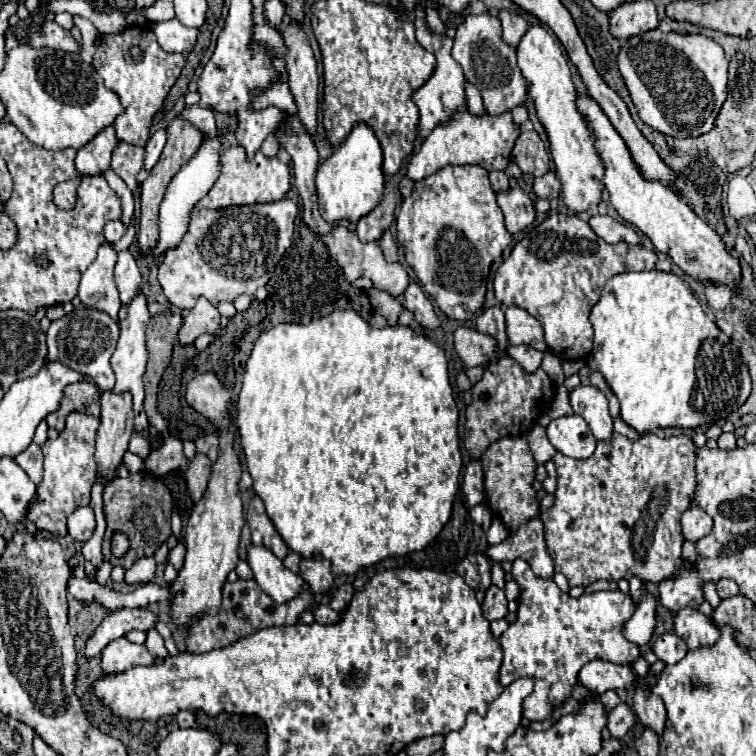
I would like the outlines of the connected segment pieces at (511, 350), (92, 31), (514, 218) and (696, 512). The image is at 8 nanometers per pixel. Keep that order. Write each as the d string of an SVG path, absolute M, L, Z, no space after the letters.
M509 346L507 354L527 372L533 374L535 370L539 370L541 362L543 362L543 354L531 346Z
M73 16L73 24L81 30L83 38L81 38L81 58L91 64L91 58L95 54L95 48L97 48L97 42L99 42L99 32L97 28L93 26L93 22L81 18L81 16Z
M509 188L507 192L497 192L497 204L505 214L505 228L511 234L521 232L535 220L533 200L521 188Z
M691 506L683 512L681 526L683 526L685 540L697 542L699 538L703 538L711 530L711 518L699 506Z

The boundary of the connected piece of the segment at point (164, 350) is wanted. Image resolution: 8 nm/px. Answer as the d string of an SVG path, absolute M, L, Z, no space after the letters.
M175 310L171 314L155 314L147 324L147 350L149 362L147 372L143 376L145 382L145 412L149 416L149 424L157 432L167 432L167 422L157 409L158 386L169 360L171 350L177 340L177 330L181 328L183 318Z

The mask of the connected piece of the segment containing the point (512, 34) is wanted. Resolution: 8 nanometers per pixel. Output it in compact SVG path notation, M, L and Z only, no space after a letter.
M501 10L499 12L499 20L503 24L503 42L507 42L511 48L517 48L521 38L525 36L529 24L523 16L519 14L511 14L507 10Z

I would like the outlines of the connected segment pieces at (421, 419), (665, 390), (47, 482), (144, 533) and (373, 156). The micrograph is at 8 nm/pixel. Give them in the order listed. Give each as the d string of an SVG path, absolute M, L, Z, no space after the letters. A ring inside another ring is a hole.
M333 310L331 314L311 320L309 324L277 324L255 342L251 358L245 364L243 386L237 398L237 430L247 460L247 470L253 478L253 490L263 500L267 516L275 524L285 544L307 558L315 552L331 562L333 574L355 574L359 568L377 564L387 556L403 556L427 546L447 524L453 500L459 492L461 450L459 450L459 412L449 384L449 368L445 352L427 336L417 334L407 326L375 328L363 320L355 310Z
M649 270L649 272L623 272L613 276L607 282L607 288L603 288L603 296L599 300L599 304L595 304L595 308L591 310L591 324L595 330L595 338L593 338L593 350L591 350L591 360L589 366L593 370L599 370L603 374L603 378L607 380L607 384L611 386L611 390L615 392L615 396L619 398L621 404L621 418L635 428L637 432L651 432L657 426L667 428L667 426L679 426L679 428L697 428L701 424L713 424L713 422L723 422L733 410L737 410L749 396L751 392L751 378L747 368L743 368L743 360L739 356L739 350L733 348L731 338L727 338L713 320L709 320L709 316L705 314L705 310L701 308L701 304L697 302L697 298L693 296L693 292L685 286L685 282L675 276L673 272L659 272L659 270Z
M71 412L67 416L67 424L63 432L59 434L57 440L47 440L43 446L43 456L45 456L45 472L43 472L43 482L37 488L37 500L29 508L27 518L39 528L47 530L55 536L65 536L67 526L65 520L73 510L79 506L87 506L91 500L91 486L97 478L95 472L95 436L99 428L99 418L81 414L81 412Z
M137 472L129 474L127 478L115 478L103 490L103 504L105 504L103 512L107 518L107 532L103 538L103 558L109 560L113 566L129 568L135 560L143 556L153 556L153 552L171 536L171 526L169 526L171 494L167 486L149 472ZM117 530L121 530L131 544L125 556L121 558L115 558L111 554L111 538Z
M357 122L345 142L319 166L317 170L317 196L319 210L325 220L351 220L353 224L369 214L383 194L383 150L381 144L365 122Z

